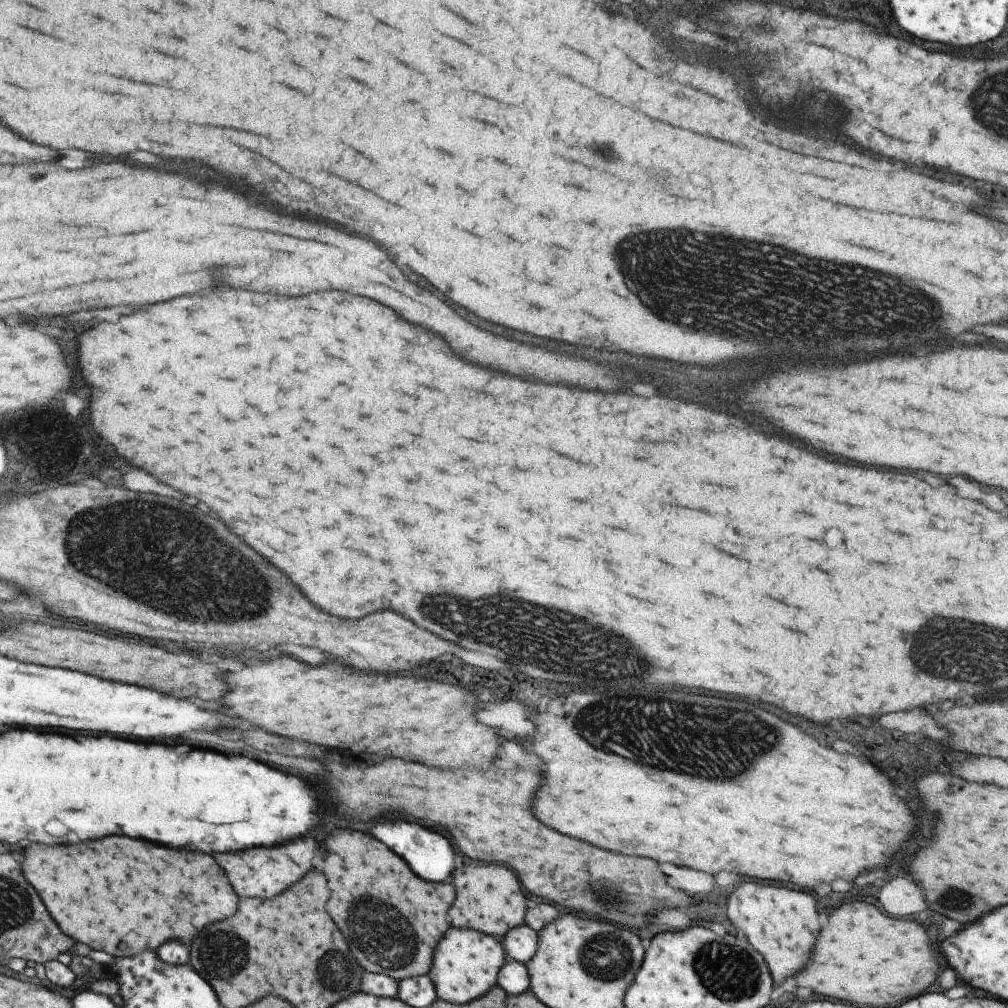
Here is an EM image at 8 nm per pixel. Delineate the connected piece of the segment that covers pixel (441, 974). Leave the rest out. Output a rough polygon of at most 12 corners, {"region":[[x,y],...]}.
{"region":[[449,928],[427,976],[437,999],[491,990],[507,957],[495,936]]}

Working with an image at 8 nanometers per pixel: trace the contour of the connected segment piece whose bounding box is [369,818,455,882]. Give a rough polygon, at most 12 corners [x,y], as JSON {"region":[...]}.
{"region":[[395,818],[369,834],[427,882],[455,870],[455,850],[439,832]]}

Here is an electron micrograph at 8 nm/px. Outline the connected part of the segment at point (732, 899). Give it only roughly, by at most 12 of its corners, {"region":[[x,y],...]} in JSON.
{"region":[[743,882],[729,922],[763,956],[775,984],[809,962],[815,900]]}

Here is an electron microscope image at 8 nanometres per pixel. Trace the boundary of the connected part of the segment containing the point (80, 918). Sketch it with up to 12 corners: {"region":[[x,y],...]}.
{"region":[[29,844],[61,932],[114,958],[189,944],[239,900],[209,854]]}

